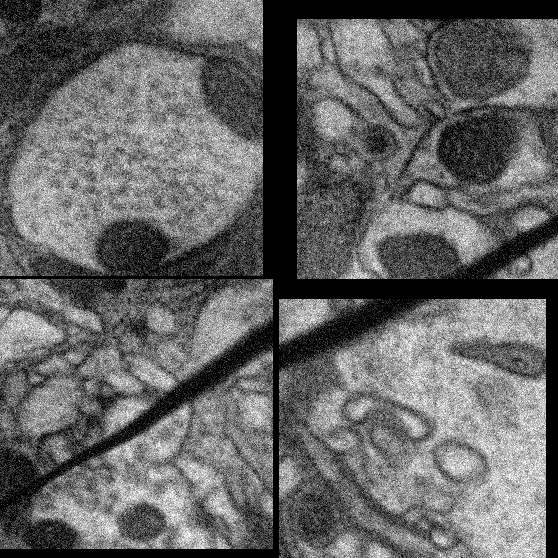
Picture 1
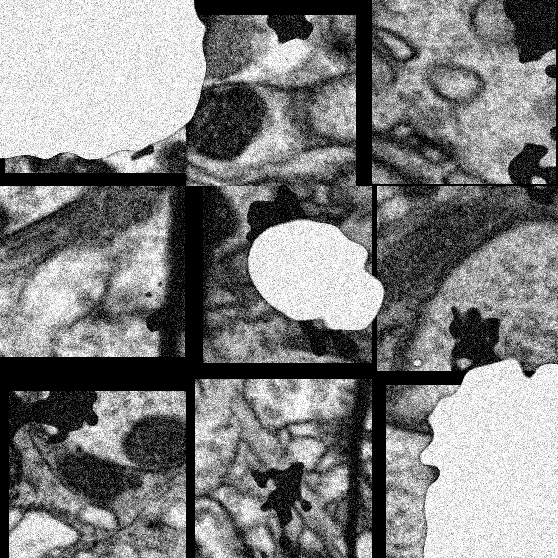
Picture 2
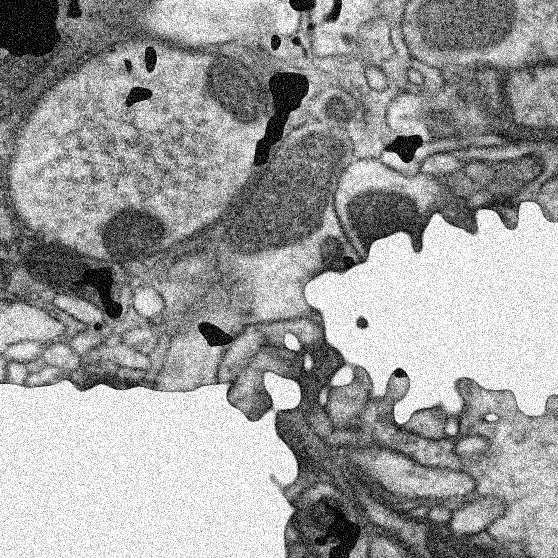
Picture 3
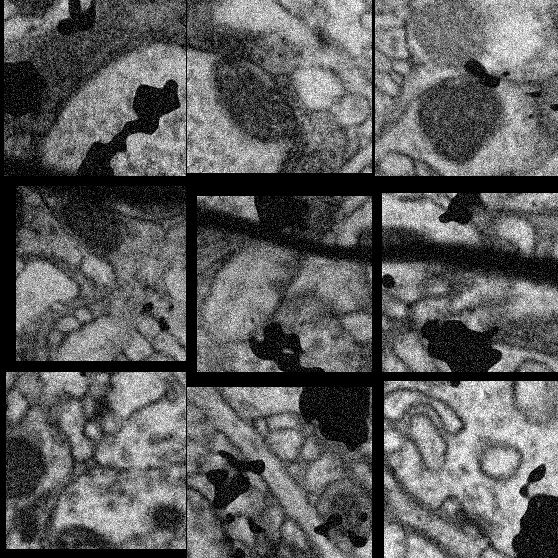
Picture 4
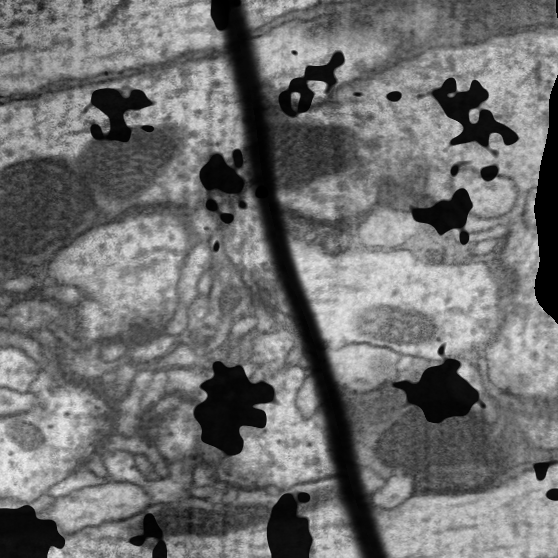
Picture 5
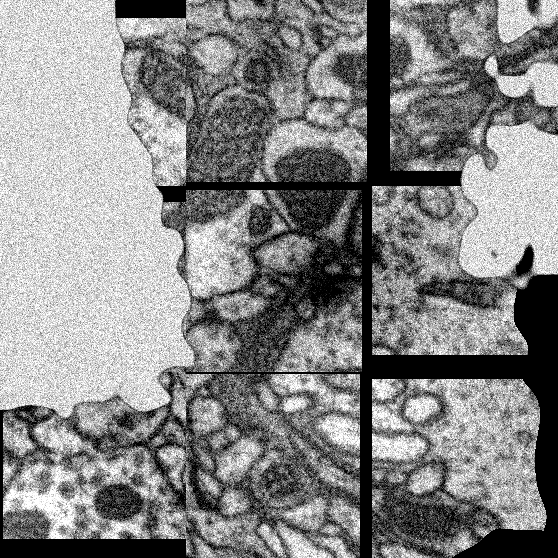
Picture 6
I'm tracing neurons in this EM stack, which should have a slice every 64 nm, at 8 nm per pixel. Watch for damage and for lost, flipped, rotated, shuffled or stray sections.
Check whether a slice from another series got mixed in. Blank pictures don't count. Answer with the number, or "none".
5

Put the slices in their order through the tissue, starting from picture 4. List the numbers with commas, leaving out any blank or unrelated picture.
4, 2, 1, 6, 3

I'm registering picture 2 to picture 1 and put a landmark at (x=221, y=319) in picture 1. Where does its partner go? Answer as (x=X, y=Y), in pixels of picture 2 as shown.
(x=46, y=289)

